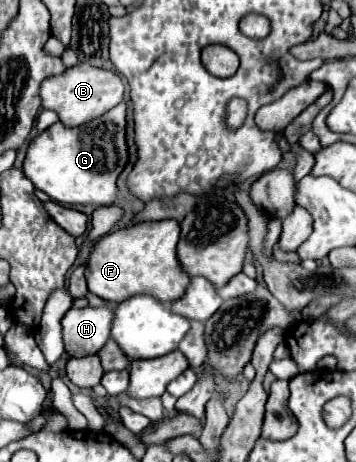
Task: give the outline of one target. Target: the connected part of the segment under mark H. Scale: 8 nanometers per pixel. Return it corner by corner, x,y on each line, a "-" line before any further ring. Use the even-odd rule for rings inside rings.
108,305
84,307
84,309
72,307
62,319
66,353
72,357
98,353
110,339
112,321
114,321
114,309

